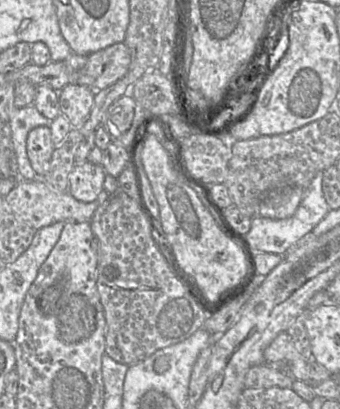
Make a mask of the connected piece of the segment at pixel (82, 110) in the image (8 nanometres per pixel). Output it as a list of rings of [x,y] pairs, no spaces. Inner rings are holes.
[[[68,84],[59,91],[59,104],[72,127],[81,126],[94,104],[95,90],[90,87]]]

